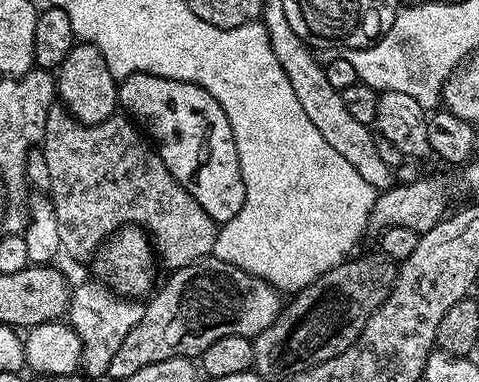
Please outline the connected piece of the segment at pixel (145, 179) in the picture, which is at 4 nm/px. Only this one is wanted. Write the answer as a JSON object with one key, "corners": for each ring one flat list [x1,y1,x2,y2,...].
{"corners":[[55,102,47,114,43,147,49,175,47,196,54,206,61,252,65,256,67,254,73,260,88,261,108,237,127,224,136,224,149,233,160,263,162,260,169,270,194,264,196,260,204,260,212,253,219,226,169,173,161,161,161,155,132,119,114,114,98,124,80,124,60,103]]}

